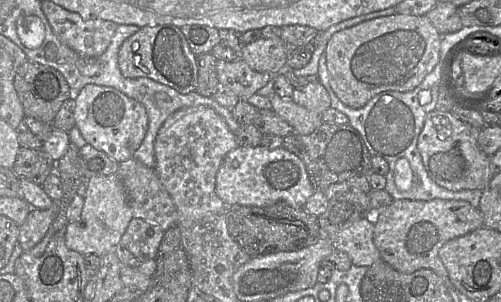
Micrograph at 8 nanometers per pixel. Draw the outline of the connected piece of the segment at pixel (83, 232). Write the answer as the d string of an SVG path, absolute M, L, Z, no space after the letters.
M117 174L96 176L87 181L86 195L81 217L67 224L66 246L81 255L99 255L114 251L121 243L130 221L134 218L123 183Z

